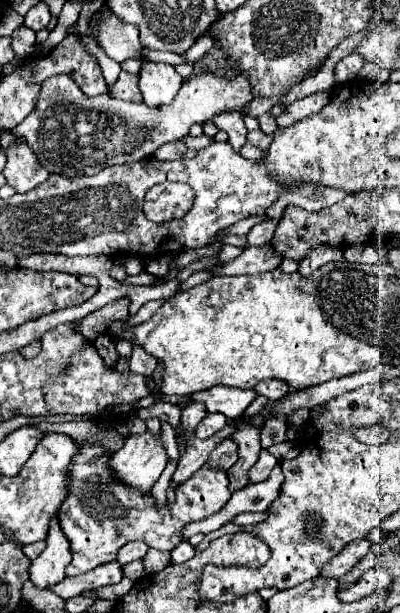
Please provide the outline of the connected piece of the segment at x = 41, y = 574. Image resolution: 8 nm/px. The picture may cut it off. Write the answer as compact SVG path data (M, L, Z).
M51 520L51 528L47 534L47 548L43 554L39 554L37 560L31 562L29 574L31 582L39 590L49 590L51 586L59 584L65 578L65 568L71 562L71 552L69 552L69 540L61 532L59 520Z

